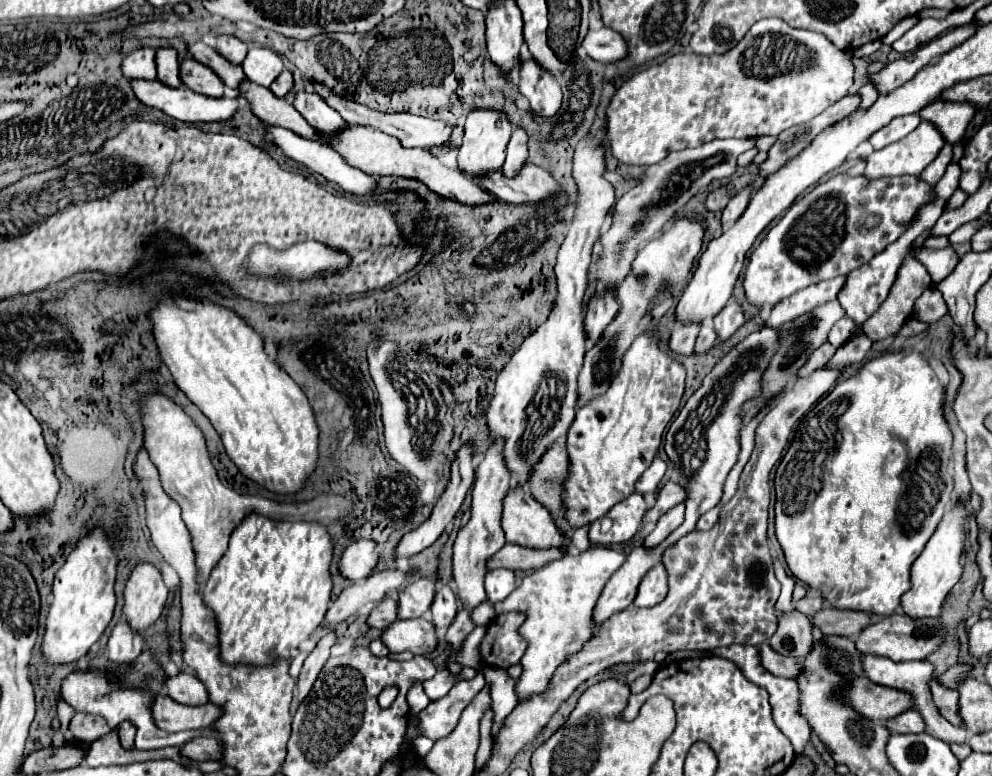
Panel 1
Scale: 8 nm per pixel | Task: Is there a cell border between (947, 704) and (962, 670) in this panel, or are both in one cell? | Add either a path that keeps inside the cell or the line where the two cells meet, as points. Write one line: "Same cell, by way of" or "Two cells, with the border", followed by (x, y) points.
Two cells, with the border (938, 678), (938, 680), (945, 687), (950, 687), (956, 690)

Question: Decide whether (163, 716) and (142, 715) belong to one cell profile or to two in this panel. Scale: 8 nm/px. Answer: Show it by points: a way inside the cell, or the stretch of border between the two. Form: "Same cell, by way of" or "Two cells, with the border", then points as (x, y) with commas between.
Two cells, with the border (154, 696), (154, 701), (152, 702), (150, 710), (152, 713), (153, 721), (160, 730), (169, 733), (185, 732), (188, 730), (202, 730), (204, 732)

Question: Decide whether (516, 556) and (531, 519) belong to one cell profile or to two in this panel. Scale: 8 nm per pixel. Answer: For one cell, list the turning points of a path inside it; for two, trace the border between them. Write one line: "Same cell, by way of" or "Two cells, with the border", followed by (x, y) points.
Two cells, with the border (506, 542), (515, 545), (520, 545), (521, 547), (528, 547), (532, 550), (554, 549), (565, 551)

